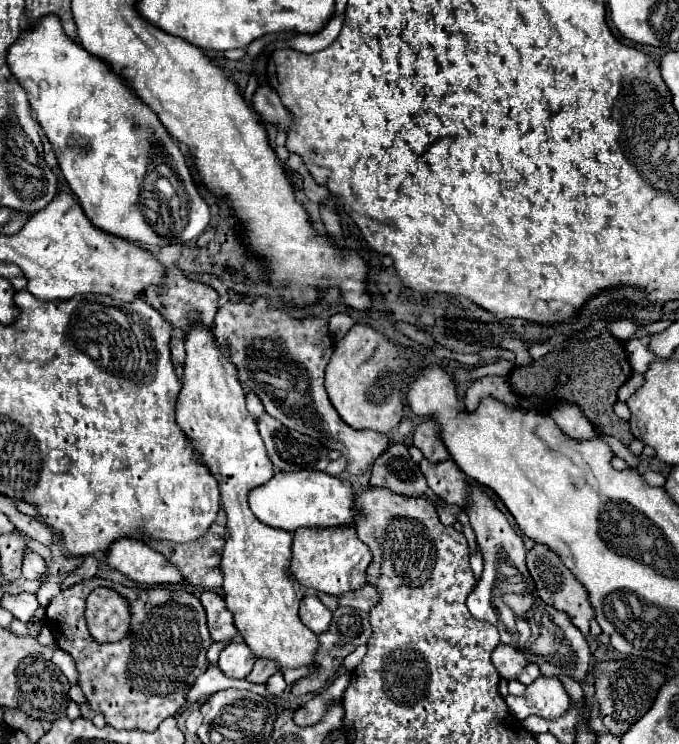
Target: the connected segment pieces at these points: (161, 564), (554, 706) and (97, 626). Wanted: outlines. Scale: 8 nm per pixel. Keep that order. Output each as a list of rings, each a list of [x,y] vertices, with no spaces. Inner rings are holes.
[[[120,538],[112,542],[104,556],[112,568],[140,584],[184,584],[178,568],[138,538]]]
[[[540,676],[526,688],[524,696],[506,696],[506,704],[518,720],[524,720],[530,714],[556,720],[570,708],[570,696],[566,694],[560,680]]]
[[[102,586],[88,596],[86,622],[94,640],[112,644],[126,638],[130,630],[130,618],[130,602],[116,590]]]

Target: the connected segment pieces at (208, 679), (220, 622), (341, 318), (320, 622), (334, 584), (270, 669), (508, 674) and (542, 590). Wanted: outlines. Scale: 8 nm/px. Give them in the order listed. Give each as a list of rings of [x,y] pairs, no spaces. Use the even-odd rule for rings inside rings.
[[[210,664],[208,670],[204,674],[200,674],[194,682],[194,686],[190,688],[190,692],[186,694],[186,706],[190,706],[192,702],[196,702],[200,696],[212,696],[214,692],[220,692],[224,688],[240,688],[242,680],[232,680],[232,678],[226,678],[218,666]]]
[[[202,592],[200,602],[208,616],[208,630],[212,634],[212,640],[230,642],[236,636],[236,626],[232,622],[230,610],[226,610],[224,598],[216,592]]]
[[[344,312],[330,316],[330,332],[332,332],[332,338],[334,340],[340,340],[352,328],[352,324],[354,324],[354,320],[348,314],[344,314]]]
[[[308,594],[308,596],[304,596],[304,600],[300,602],[300,620],[302,620],[314,634],[322,634],[322,632],[326,632],[326,628],[330,626],[332,612],[330,612],[314,594]]]
[[[334,526],[334,528],[302,528],[296,530],[292,542],[292,564],[290,572],[294,578],[318,592],[330,596],[340,596],[344,592],[356,590],[366,584],[366,566],[370,564],[372,554],[368,546],[358,538],[354,526]]]
[[[258,658],[254,668],[252,668],[252,672],[246,676],[246,680],[252,682],[252,684],[264,684],[268,680],[268,676],[272,676],[274,672],[278,672],[276,666],[270,666],[270,662]]]
[[[498,644],[496,650],[494,650],[494,654],[492,654],[492,664],[496,666],[496,670],[500,672],[502,678],[516,680],[518,674],[522,674],[522,670],[526,668],[528,660],[524,658],[522,652],[514,650],[512,646]]]
[[[534,544],[530,550],[528,550],[528,570],[530,570],[530,576],[532,580],[536,582],[536,588],[538,588],[538,594],[540,598],[558,608],[558,610],[564,610],[572,624],[584,634],[588,636],[588,624],[590,624],[590,618],[594,616],[594,610],[588,602],[588,594],[586,594],[586,588],[582,586],[582,582],[578,582],[578,578],[564,566],[562,558],[558,554],[554,554],[554,550],[550,550],[546,544]]]

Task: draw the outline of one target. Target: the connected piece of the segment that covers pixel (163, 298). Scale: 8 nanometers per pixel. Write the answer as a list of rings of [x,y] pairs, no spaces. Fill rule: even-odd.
[[[168,266],[166,268],[166,274],[162,278],[162,282],[158,286],[150,286],[146,290],[146,300],[158,308],[162,312],[162,316],[166,316],[166,320],[174,326],[174,328],[182,328],[186,332],[188,328],[188,322],[196,318],[196,314],[200,314],[200,320],[202,322],[208,322],[208,326],[212,326],[214,322],[214,314],[216,314],[216,308],[218,308],[218,292],[208,286],[208,284],[202,284],[202,282],[196,282],[196,280],[190,280],[186,278],[176,266]]]

